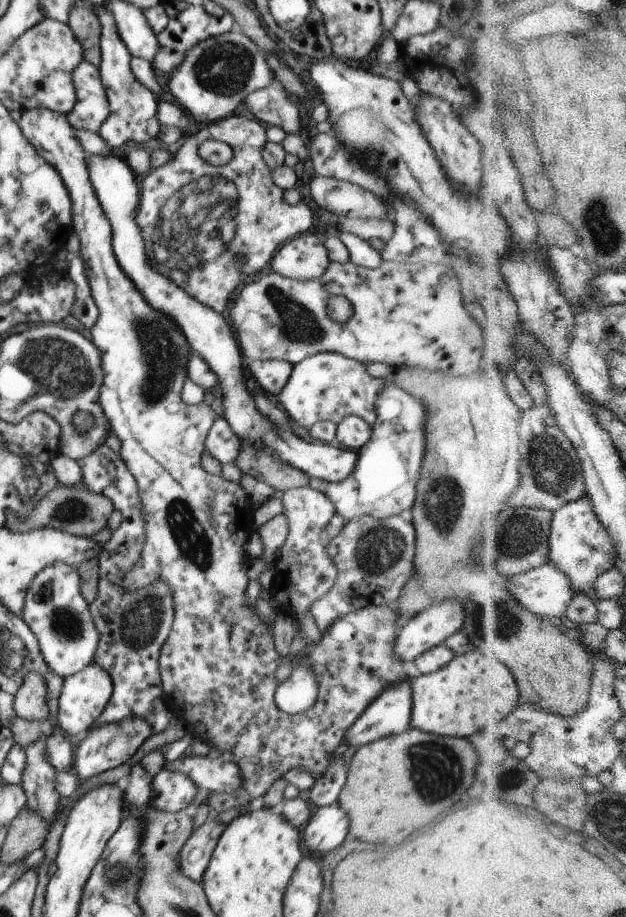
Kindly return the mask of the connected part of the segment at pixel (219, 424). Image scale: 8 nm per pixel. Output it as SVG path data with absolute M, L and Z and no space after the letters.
M223 417L217 418L207 435L204 450L220 465L230 466L237 460L240 448L240 440L228 422Z

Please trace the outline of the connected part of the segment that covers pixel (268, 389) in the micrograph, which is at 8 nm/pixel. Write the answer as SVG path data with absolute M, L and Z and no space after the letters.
M254 360L248 364L248 371L262 388L268 398L275 400L276 396L286 385L293 366L285 361L278 360Z

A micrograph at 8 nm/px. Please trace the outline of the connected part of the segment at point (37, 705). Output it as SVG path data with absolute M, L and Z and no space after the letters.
M29 673L14 696L13 710L16 717L28 721L44 721L49 718L46 703L46 678L39 673Z

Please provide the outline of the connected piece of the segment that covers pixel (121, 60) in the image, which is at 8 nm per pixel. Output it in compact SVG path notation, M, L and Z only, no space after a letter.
M91 5L91 7L97 13L101 24L101 64L98 68L110 110L109 116L102 124L98 134L111 151L122 148L130 140L140 144L154 139L159 135L161 128L157 118L157 107L160 100L148 87L134 77L131 68L133 57L119 38L112 14L109 14L103 5Z

